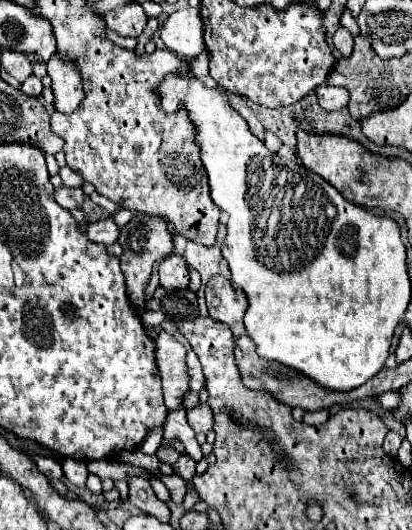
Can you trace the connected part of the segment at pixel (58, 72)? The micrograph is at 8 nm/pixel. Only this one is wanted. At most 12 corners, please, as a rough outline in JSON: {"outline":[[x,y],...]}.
{"outline":[[55,53],[47,61],[55,109],[75,111],[83,79],[75,59]]}

